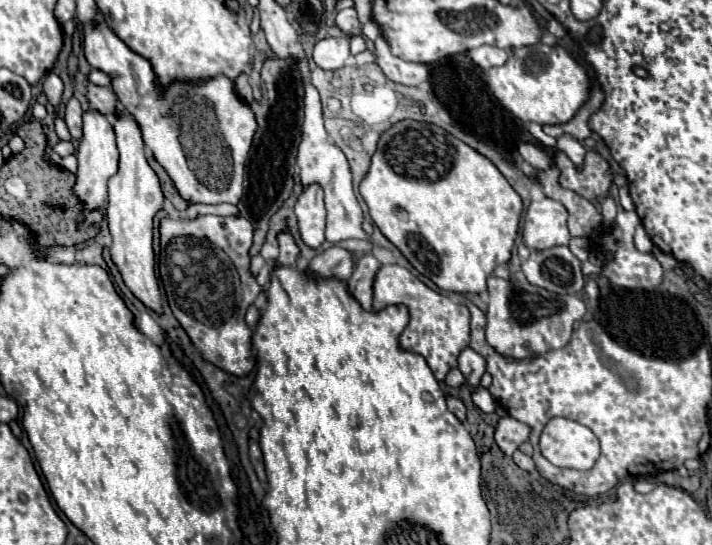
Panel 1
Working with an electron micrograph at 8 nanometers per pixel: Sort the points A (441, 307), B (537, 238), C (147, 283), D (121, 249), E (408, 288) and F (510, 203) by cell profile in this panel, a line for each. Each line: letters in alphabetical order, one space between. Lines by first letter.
A E
B
C D
F

